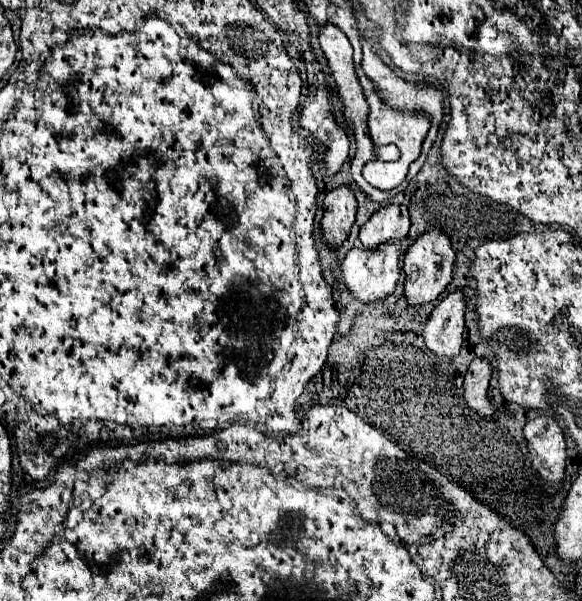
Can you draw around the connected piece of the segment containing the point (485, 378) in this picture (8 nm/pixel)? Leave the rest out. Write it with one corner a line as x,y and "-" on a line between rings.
475,357
465,373
465,399
471,409
481,415
493,415
495,407
487,401
487,389
491,381
491,361
487,357

